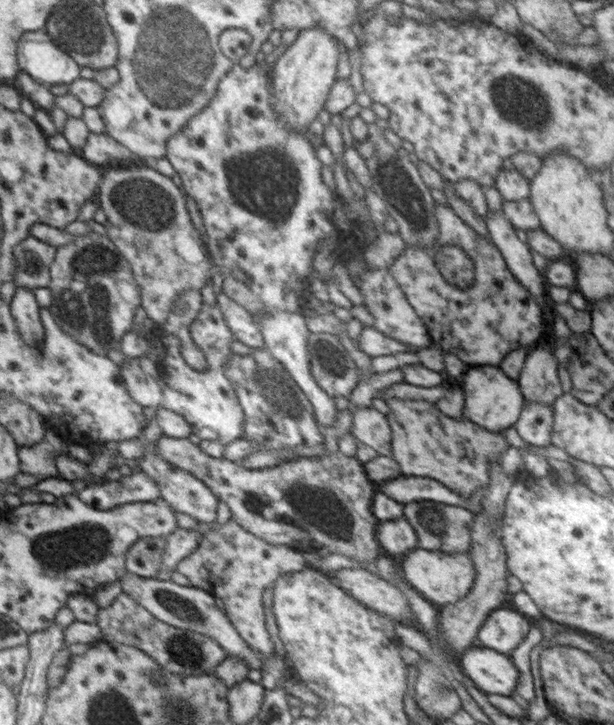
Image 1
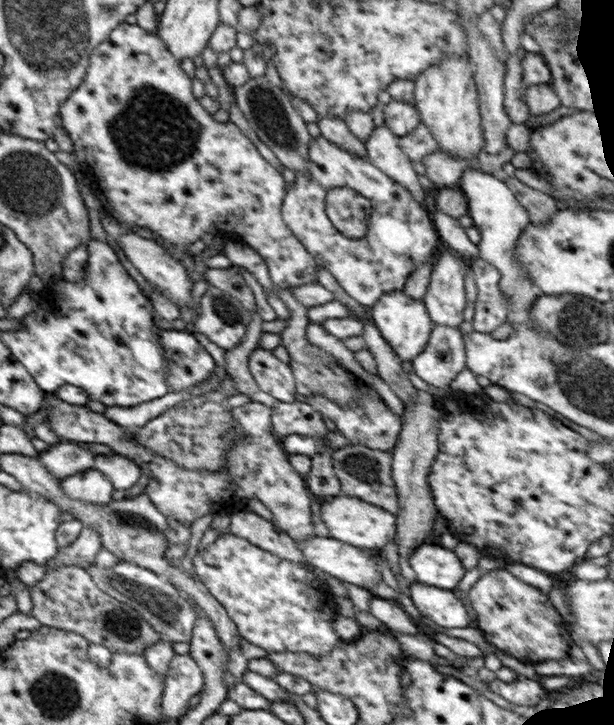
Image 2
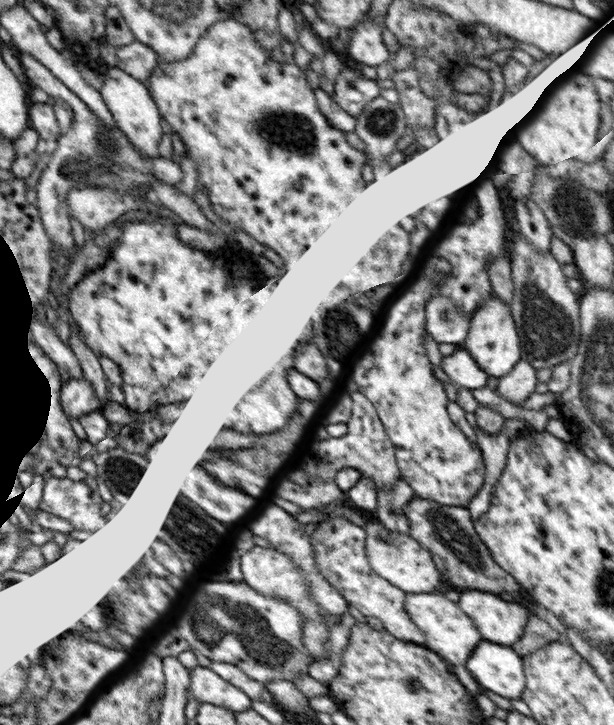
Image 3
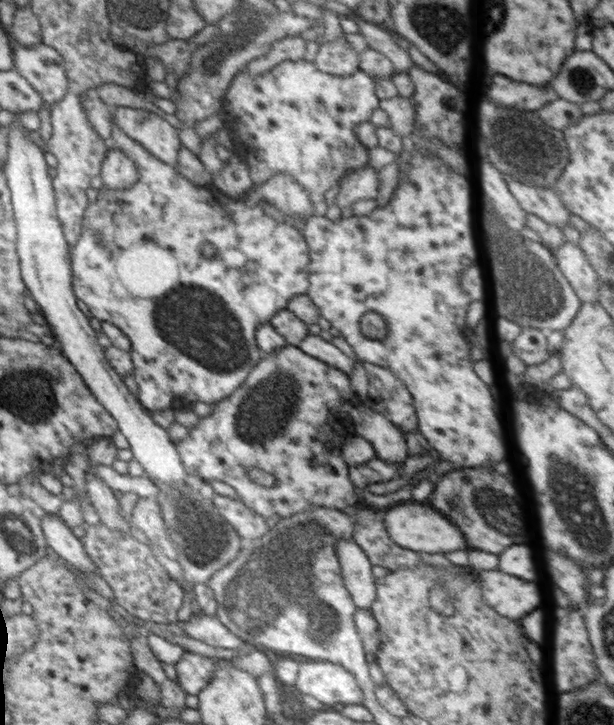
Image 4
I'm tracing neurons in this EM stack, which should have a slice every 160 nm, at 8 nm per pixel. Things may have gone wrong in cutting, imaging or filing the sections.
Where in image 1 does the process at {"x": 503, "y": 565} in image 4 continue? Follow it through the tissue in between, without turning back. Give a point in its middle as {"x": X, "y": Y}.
{"x": 505, "y": 630}

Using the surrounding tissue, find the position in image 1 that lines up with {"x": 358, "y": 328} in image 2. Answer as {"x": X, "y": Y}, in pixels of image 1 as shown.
{"x": 449, "y": 383}

